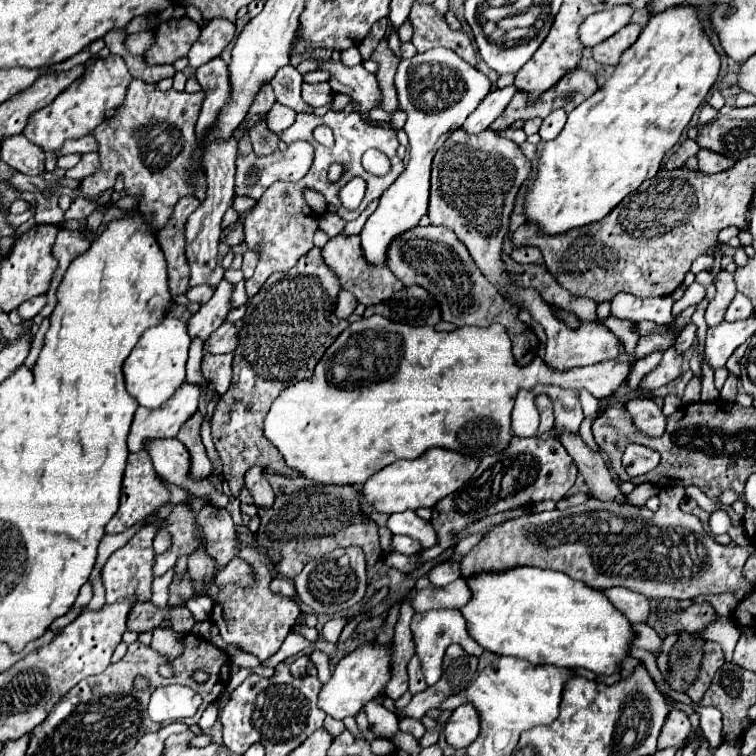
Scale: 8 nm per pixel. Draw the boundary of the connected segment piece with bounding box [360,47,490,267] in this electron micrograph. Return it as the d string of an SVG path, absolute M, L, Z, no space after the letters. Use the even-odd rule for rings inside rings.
M436 47L414 55L412 59L402 59L394 85L398 91L400 109L408 115L404 131L410 139L410 159L404 173L382 193L378 209L368 217L360 233L364 259L368 259L372 267L386 267L388 247L392 245L392 239L416 227L420 219L428 215L432 159L450 137L450 133L466 121L466 117L490 91L488 77L446 47Z

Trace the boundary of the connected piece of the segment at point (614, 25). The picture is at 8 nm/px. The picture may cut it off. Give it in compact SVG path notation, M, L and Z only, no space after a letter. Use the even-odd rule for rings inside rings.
M620 5L620 7L612 7L608 11L590 15L580 25L580 41L584 43L584 47L594 47L594 45L602 43L610 35L618 33L624 25L628 25L634 11L636 9L632 5Z

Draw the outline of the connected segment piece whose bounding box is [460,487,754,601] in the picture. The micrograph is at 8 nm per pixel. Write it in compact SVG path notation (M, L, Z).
M664 487L660 509L656 513L648 511L646 507L636 505L618 505L618 503L602 503L590 497L588 503L568 507L564 511L542 511L530 513L516 519L508 519L492 531L488 531L478 545L474 545L460 563L460 575L470 579L472 575L480 573L500 573L514 567L542 567L564 571L572 579L580 579L594 589L608 589L608 587L626 587L630 591L642 593L650 599L694 599L698 595L712 595L712 593L732 593L736 599L744 599L752 593L752 583L744 577L742 567L748 555L754 551L752 547L740 549L730 545L716 543L704 529L698 517L680 511L680 501L684 497L684 489L680 487Z

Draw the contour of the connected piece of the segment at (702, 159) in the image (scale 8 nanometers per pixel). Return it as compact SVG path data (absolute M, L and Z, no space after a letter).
M700 149L696 157L698 157L698 165L700 165L702 173L718 173L718 171L730 169L734 165L732 159L728 159L724 155L716 155L716 151Z

